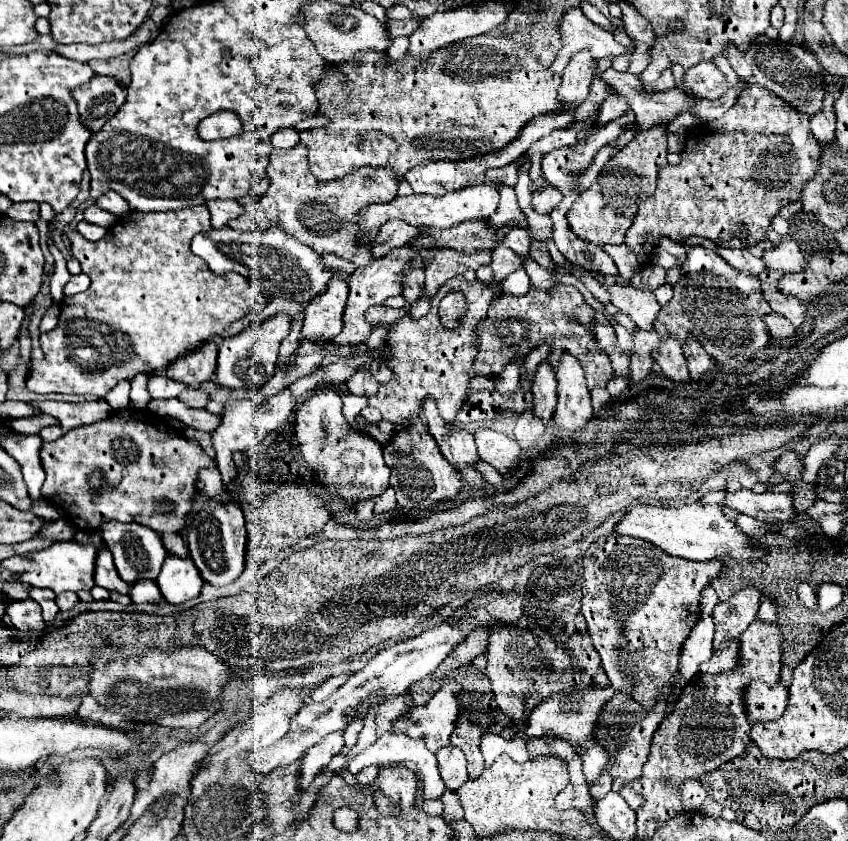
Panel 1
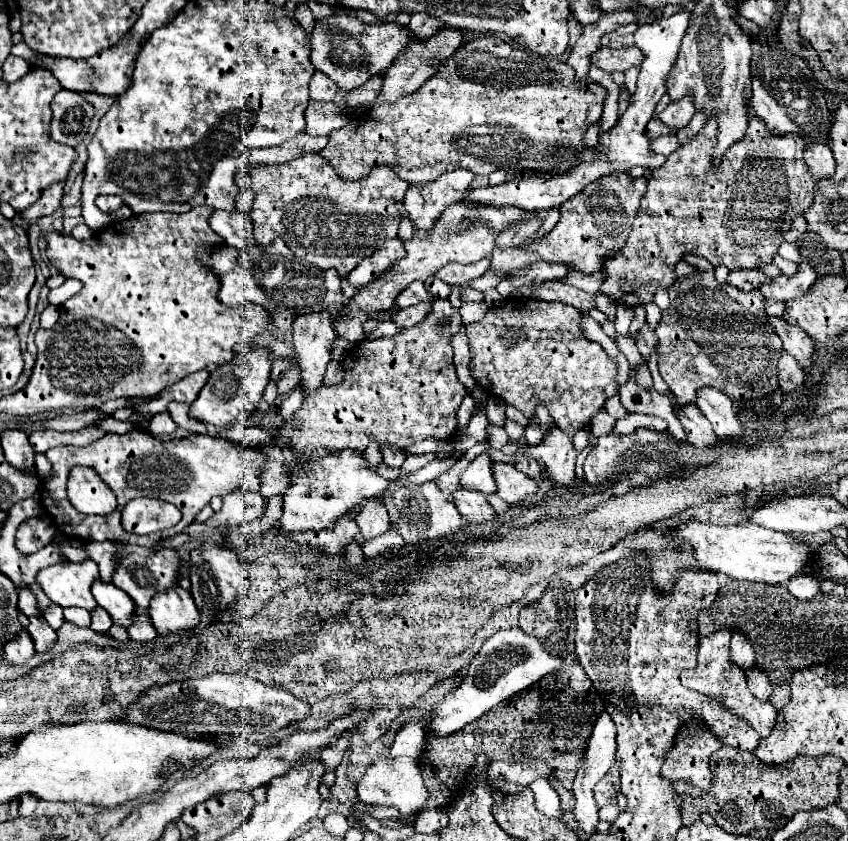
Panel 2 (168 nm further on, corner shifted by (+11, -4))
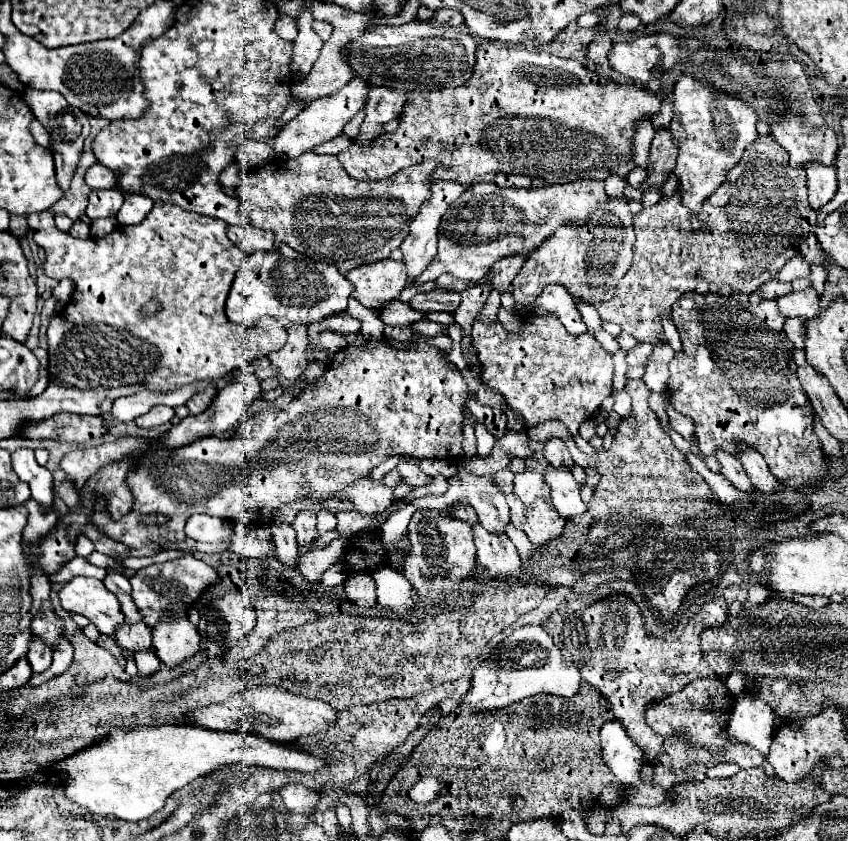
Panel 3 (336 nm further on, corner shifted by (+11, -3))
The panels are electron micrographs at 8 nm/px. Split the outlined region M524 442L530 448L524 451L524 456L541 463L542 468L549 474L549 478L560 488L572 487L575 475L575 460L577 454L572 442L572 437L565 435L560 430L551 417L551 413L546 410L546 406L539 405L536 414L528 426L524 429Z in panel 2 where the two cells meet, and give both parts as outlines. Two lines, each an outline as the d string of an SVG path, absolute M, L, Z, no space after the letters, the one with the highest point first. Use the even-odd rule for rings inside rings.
M539 405L539 407L536 408L534 418L532 418L532 421L530 421L524 429L525 444L530 447L544 443L545 435L548 434L548 431L552 430L555 425L556 423L551 417L551 413L546 410L546 406Z
M557 425L545 435L544 443L530 446L524 451L524 456L541 463L549 478L560 488L572 487L578 455L572 437L565 435Z

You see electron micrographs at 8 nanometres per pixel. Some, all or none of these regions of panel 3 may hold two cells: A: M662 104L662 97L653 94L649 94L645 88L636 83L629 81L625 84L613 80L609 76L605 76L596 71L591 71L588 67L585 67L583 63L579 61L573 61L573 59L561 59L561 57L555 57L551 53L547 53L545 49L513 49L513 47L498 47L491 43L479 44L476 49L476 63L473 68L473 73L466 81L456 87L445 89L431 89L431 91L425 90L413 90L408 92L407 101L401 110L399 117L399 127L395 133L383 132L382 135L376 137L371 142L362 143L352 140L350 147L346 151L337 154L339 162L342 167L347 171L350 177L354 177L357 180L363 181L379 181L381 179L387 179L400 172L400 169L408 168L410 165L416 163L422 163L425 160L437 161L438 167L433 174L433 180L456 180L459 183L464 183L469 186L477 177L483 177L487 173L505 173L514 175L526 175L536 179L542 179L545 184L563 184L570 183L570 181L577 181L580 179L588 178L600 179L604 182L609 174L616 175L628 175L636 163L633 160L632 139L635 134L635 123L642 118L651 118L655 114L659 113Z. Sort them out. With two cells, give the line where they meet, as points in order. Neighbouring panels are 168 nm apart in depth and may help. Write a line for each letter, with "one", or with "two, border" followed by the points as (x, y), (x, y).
A: one

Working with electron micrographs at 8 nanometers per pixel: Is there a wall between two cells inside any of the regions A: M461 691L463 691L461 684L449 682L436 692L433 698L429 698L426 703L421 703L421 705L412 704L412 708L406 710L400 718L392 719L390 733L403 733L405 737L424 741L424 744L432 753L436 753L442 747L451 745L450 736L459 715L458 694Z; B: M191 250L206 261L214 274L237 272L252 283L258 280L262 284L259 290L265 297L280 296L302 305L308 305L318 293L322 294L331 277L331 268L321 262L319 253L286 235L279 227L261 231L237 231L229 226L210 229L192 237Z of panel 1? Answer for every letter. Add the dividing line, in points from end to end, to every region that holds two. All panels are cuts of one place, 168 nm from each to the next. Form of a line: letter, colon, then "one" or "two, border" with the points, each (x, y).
A: one
B: one

